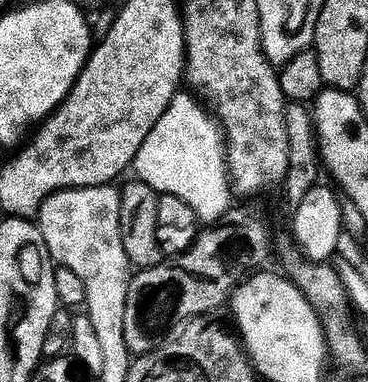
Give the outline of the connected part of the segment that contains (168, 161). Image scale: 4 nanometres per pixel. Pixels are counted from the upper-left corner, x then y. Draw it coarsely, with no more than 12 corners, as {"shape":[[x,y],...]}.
{"shape":[[175,95],[133,174],[181,196],[200,223],[228,217],[225,135]]}

